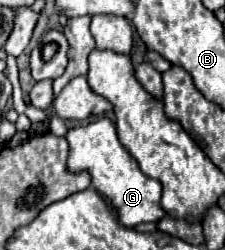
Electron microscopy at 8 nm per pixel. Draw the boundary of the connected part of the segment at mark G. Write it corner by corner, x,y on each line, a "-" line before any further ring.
100,118
86,126
70,128
66,140
70,148
66,170
72,174
88,172
92,178
92,188
110,200
110,206
116,212
118,222
122,226
134,228
142,222
158,222
166,216
166,212
160,206
160,194
162,194
160,182
148,178
140,170
138,162
130,156
130,152
124,150
124,146
118,140
116,124
110,118

